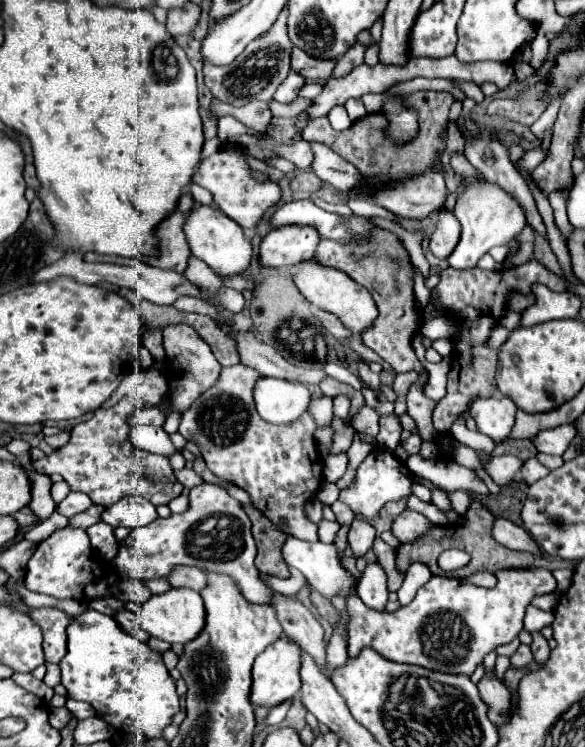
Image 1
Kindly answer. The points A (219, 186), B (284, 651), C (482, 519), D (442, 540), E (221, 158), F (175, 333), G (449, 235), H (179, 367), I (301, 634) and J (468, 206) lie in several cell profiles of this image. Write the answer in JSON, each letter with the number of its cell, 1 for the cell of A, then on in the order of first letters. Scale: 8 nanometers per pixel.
{"A":1,"B":2,"C":3,"D":3,"E":1,"F":4,"G":5,"H":4,"I":6,"J":7}

